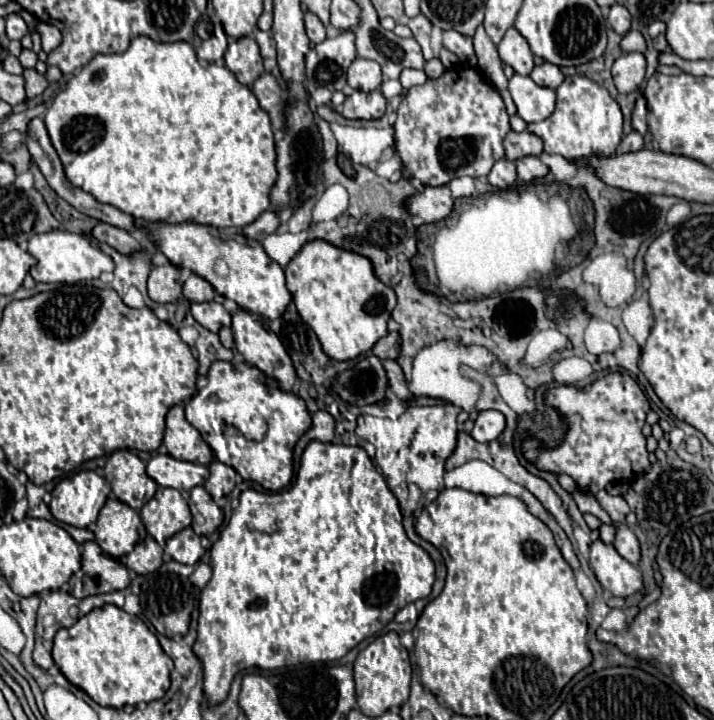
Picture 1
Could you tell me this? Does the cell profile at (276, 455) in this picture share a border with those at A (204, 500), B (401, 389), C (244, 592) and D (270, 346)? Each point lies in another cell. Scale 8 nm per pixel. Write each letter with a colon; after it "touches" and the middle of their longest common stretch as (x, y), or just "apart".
A: apart
B: apart
C: touches (282, 488)
D: touches (267, 375)

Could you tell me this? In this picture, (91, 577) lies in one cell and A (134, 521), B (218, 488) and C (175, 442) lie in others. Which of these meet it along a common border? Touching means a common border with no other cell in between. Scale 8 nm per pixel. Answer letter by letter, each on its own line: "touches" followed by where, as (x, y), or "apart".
A: touches (106, 553)
B: apart
C: apart

